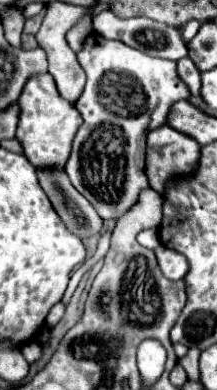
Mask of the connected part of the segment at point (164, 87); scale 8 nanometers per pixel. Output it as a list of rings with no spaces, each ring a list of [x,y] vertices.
[[[89,35],[83,49],[77,53],[81,67],[87,73],[87,85],[77,99],[75,107],[83,117],[83,125],[73,141],[73,153],[67,161],[67,175],[71,183],[89,199],[101,219],[117,219],[139,197],[139,191],[149,187],[145,177],[145,137],[151,129],[165,125],[167,111],[175,101],[187,99],[187,87],[175,75],[175,61],[143,55],[133,47],[119,41],[107,41],[101,35]]]

